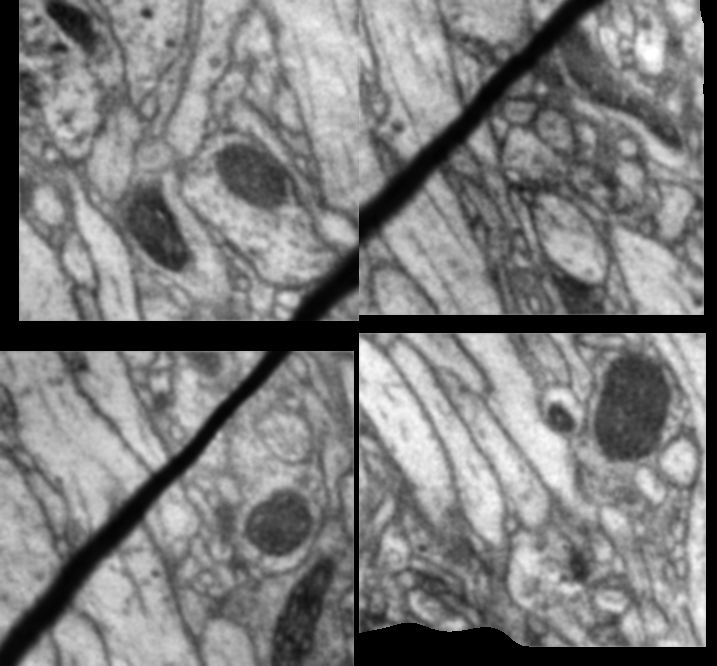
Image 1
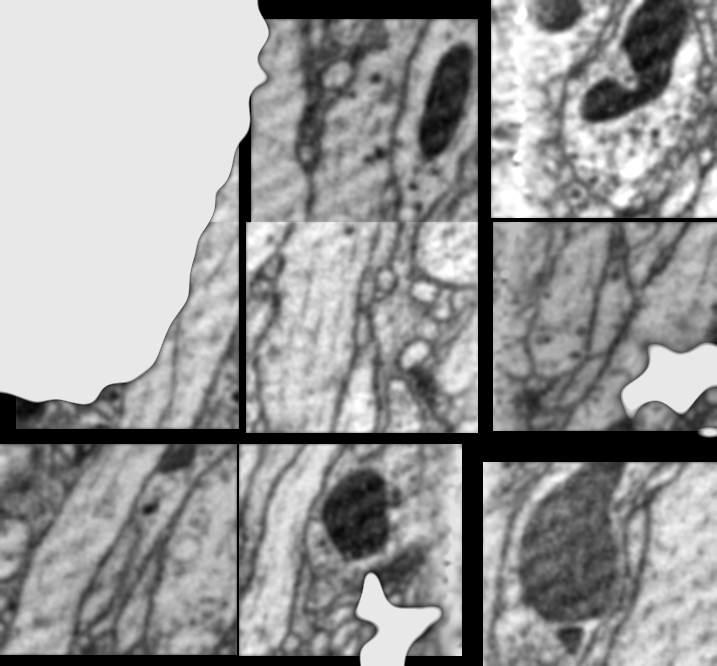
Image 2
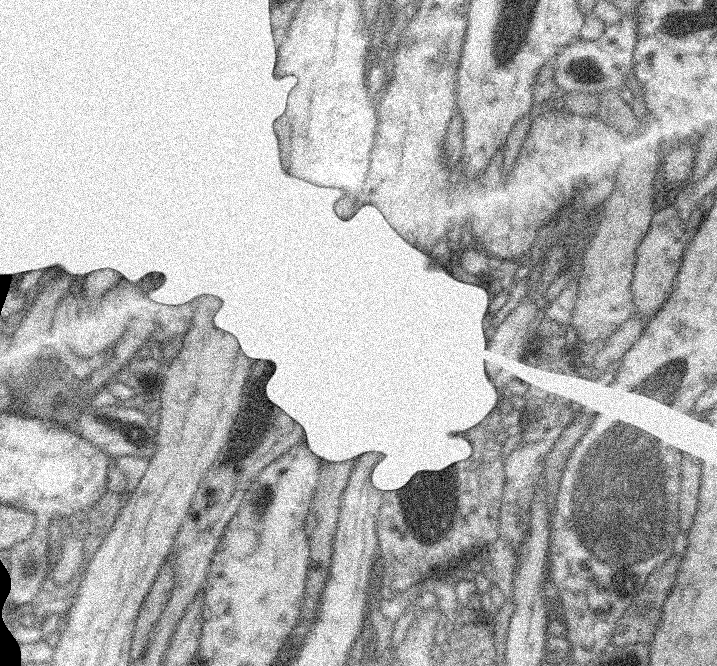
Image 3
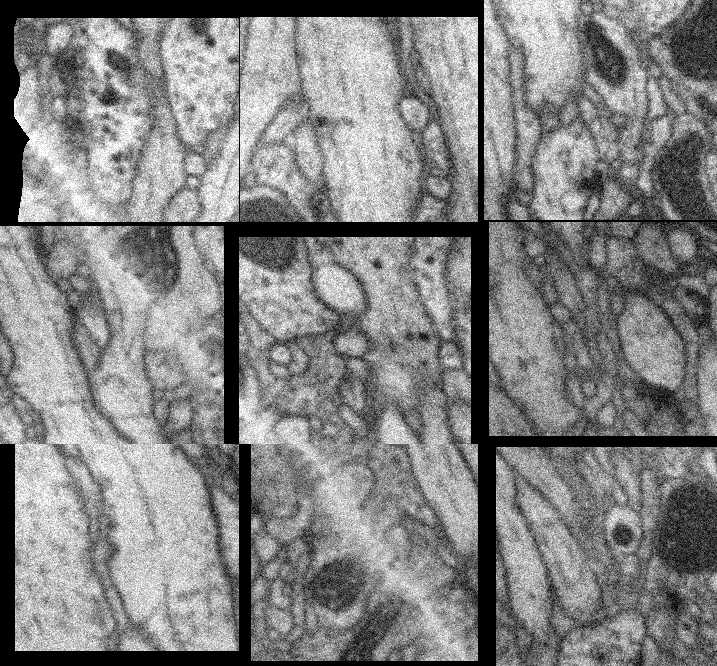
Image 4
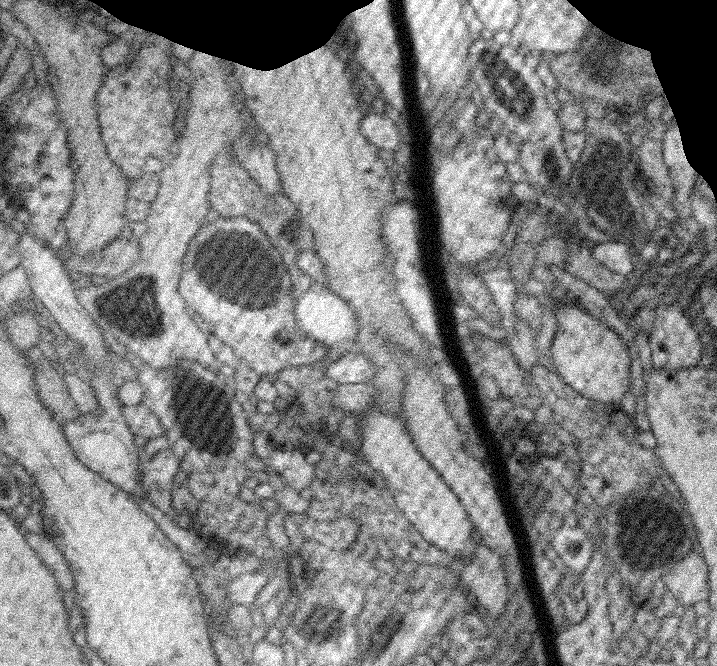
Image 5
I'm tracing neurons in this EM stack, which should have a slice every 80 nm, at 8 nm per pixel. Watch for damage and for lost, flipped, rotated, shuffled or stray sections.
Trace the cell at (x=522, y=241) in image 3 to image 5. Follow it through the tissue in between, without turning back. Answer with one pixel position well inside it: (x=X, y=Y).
(x=234, y=280)

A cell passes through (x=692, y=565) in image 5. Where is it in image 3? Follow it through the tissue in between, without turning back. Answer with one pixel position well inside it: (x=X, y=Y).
(x=11, y=525)

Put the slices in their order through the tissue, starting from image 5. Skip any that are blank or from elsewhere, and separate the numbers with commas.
5, 4, 1, 2, 3

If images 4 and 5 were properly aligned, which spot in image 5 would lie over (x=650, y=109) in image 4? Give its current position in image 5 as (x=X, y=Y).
(x=558, y=126)

